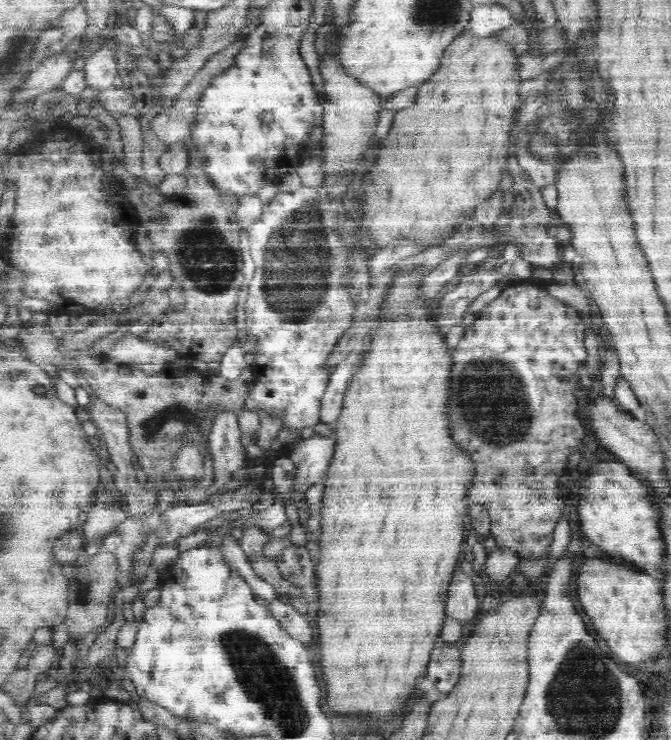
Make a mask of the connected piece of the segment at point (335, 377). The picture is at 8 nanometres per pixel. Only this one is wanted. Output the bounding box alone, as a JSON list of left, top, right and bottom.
[319,352,358,426]

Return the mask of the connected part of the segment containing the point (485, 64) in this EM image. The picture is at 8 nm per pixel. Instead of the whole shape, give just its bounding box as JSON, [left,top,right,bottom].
[358,32,522,244]

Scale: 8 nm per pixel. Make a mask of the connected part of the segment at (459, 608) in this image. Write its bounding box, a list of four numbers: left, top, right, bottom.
[445,564,480,626]

